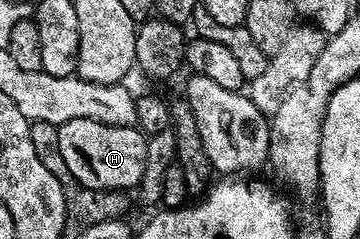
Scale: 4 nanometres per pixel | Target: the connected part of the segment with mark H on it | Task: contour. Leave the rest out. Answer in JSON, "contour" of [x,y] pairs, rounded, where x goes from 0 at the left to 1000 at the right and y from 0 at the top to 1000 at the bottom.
{"contour":[[[197,494],[161,531],[164,644],[206,745],[247,787],[369,795],[397,745],[408,661],[408,569],[381,527],[264,510],[253,494]]]}

